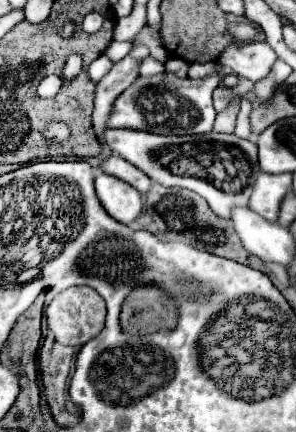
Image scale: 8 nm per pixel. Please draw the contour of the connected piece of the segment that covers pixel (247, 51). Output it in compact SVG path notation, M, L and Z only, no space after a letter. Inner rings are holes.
M254 41L244 45L230 45L218 61L234 75L256 83L268 77L276 59L278 55L266 41Z

